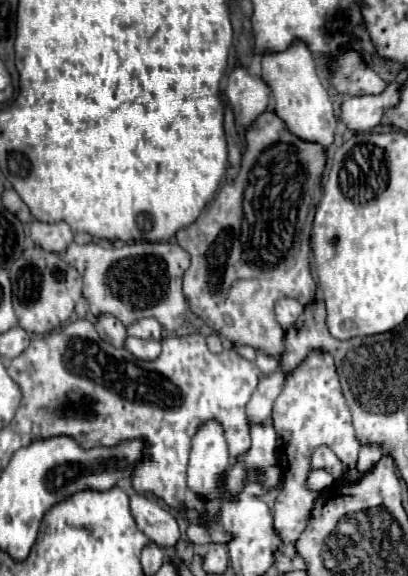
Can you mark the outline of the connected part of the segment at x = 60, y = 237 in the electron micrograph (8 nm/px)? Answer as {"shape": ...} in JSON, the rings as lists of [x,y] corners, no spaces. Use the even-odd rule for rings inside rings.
{"shape":[[[33,221],[29,231],[31,231],[31,239],[39,247],[43,247],[45,251],[51,251],[51,253],[65,253],[65,249],[73,243],[73,231],[65,221],[61,221],[61,223]]]}

